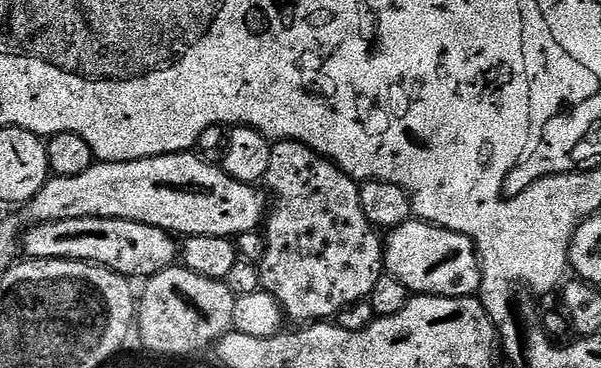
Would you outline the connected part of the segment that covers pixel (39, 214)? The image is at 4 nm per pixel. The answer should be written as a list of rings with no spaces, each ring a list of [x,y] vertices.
[[[182,151],[179,155],[161,155],[160,157],[148,157],[147,159],[141,159],[140,161],[124,161],[123,163],[103,163],[101,161],[95,162],[93,166],[90,166],[87,171],[84,171],[76,176],[57,176],[51,177],[46,180],[45,187],[42,188],[41,191],[38,192],[37,195],[34,196],[33,199],[30,200],[28,204],[28,210],[30,210],[31,220],[40,222],[40,223],[48,223],[51,219],[71,219],[72,217],[88,217],[89,215],[99,215],[100,217],[112,217],[113,219],[131,219],[132,221],[140,221],[141,223],[148,223],[150,225],[156,225],[157,227],[163,227],[166,231],[171,233],[179,233],[178,231],[183,231],[183,236],[191,237],[193,235],[215,235],[216,237],[220,237],[221,239],[229,239],[231,237],[246,237],[249,236],[249,231],[254,231],[263,226],[264,220],[267,218],[268,215],[268,205],[266,207],[266,199],[264,196],[261,195],[260,192],[257,191],[258,187],[251,185],[249,183],[245,183],[244,181],[240,181],[235,179],[229,175],[225,166],[219,165],[217,167],[214,163],[209,163],[206,159],[201,159],[200,156],[194,155],[198,153],[191,153],[190,151]]]

